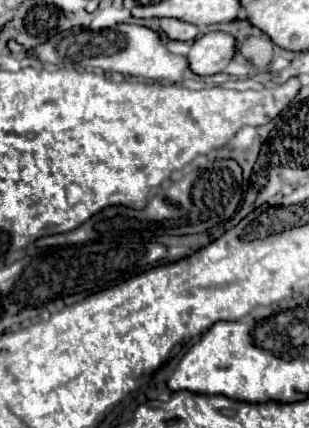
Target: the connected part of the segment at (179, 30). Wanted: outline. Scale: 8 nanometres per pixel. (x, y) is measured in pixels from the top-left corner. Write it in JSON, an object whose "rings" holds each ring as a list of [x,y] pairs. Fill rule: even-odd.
{"rings":[[[159,18],[159,24],[171,40],[193,40],[197,36],[197,26],[177,18]]]}

